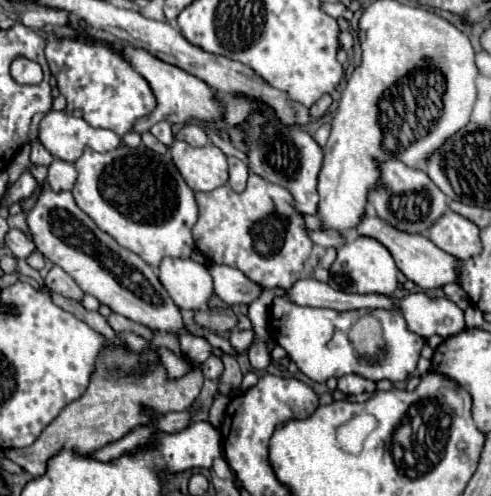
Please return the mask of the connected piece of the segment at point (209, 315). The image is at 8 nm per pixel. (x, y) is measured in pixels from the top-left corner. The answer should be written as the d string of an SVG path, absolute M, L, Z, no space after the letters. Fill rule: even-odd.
M200 310L196 312L196 322L212 332L228 332L236 326L236 316L230 316L226 312L214 312L214 310Z

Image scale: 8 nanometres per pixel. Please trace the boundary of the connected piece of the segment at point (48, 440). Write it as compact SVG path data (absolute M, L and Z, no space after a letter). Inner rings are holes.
M50 294L50 296L60 308L72 312L76 318L80 318L82 322L92 326L96 332L100 332L104 336L104 346L96 358L96 368L90 376L90 384L88 384L86 392L78 400L70 402L42 430L42 434L38 436L38 440L32 446L20 448L20 450L18 448L4 450L4 454L12 462L22 466L32 476L42 476L48 470L48 460L58 456L64 450L76 450L78 454L90 454L96 448L102 448L110 442L124 438L134 426L150 424L168 412L188 410L192 406L192 402L198 398L202 384L204 384L204 376L202 376L200 368L192 368L190 372L186 372L180 378L168 378L166 368L160 362L160 348L168 348L170 352L180 356L182 350L180 350L176 336L156 332L154 338L150 340L148 348L144 348L140 352L132 352L130 348L126 348L122 344L120 336L108 326L106 318L98 310L90 312L80 302L64 298L60 294ZM144 410L152 410L152 416L148 416Z

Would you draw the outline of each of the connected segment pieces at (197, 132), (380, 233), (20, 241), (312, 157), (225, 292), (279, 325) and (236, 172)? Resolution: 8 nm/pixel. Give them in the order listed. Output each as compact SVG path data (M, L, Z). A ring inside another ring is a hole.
M188 124L188 126L184 126L184 128L180 130L178 138L184 140L184 142L188 142L190 146L206 146L206 144L208 144L208 136L206 136L206 132L204 132L198 124Z
M370 214L364 216L364 220L360 222L360 226L356 230L358 230L358 234L372 236L378 242L382 242L390 250L390 254L392 254L396 266L400 268L400 272L408 280L416 282L420 288L424 288L424 290L442 288L450 282L460 282L460 272L458 272L460 262L458 262L458 258L452 256L452 254L446 254L440 248L436 248L436 244L432 244L432 240L428 240L426 236L422 236L422 234L412 236L412 234L406 234L406 232L396 232L396 228L392 228L390 224L384 224L384 220L380 220L376 216L370 216Z
M10 228L10 232L6 234L6 248L16 256L16 258L28 258L34 250L36 250L36 244L30 236L26 236L24 232L16 230L16 228Z
M218 96L218 98L222 100L224 106L236 108L228 116L228 120L234 124L234 130L242 130L248 134L246 142L250 146L250 152L248 152L250 170L256 172L260 178L286 188L292 194L294 208L306 214L316 214L318 212L316 182L322 166L322 148L314 142L314 138L302 130L292 130L284 126L280 120L272 116L272 112L268 112L268 108L254 106L250 98L244 98L244 96ZM242 120L248 120L250 126L240 128Z
M212 264L208 270L214 278L216 296L220 296L230 306L232 304L252 304L266 290L276 290L276 288L266 288L260 282L254 282L244 272L230 268L230 266Z
M276 296L272 302L272 338L278 346L282 346L288 352L288 356L296 362L298 370L314 382L326 382L332 376L342 378L346 374L358 374L372 382L384 378L392 382L402 382L416 372L420 352L426 346L426 340L422 336L406 330L400 312L334 312L328 308L298 306L284 300L282 296ZM322 324L334 326L326 342L322 342L324 332L314 330L314 326Z
M228 158L228 166L230 166L230 180L228 180L228 186L234 190L234 192L242 192L246 188L246 182L248 182L248 166L242 164L240 160L236 158Z

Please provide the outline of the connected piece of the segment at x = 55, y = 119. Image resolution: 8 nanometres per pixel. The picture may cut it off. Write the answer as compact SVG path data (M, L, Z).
M52 110L40 122L40 142L54 158L76 162L84 148L96 152L114 150L120 136L106 128L92 128L84 118Z

